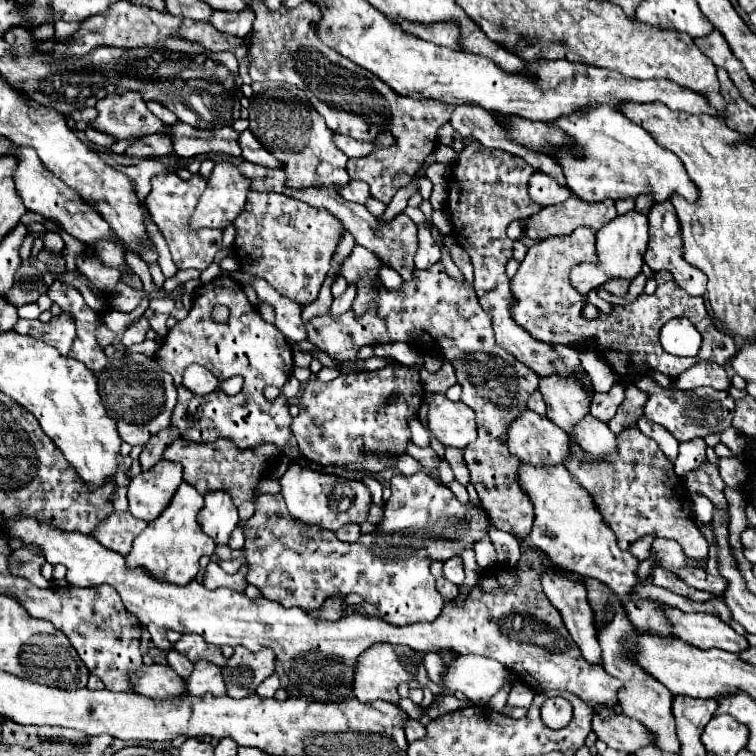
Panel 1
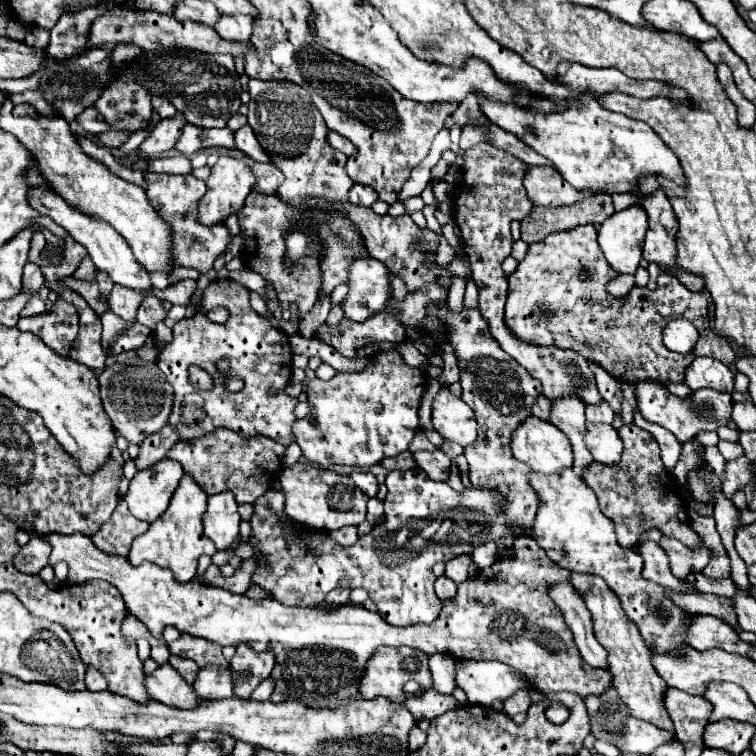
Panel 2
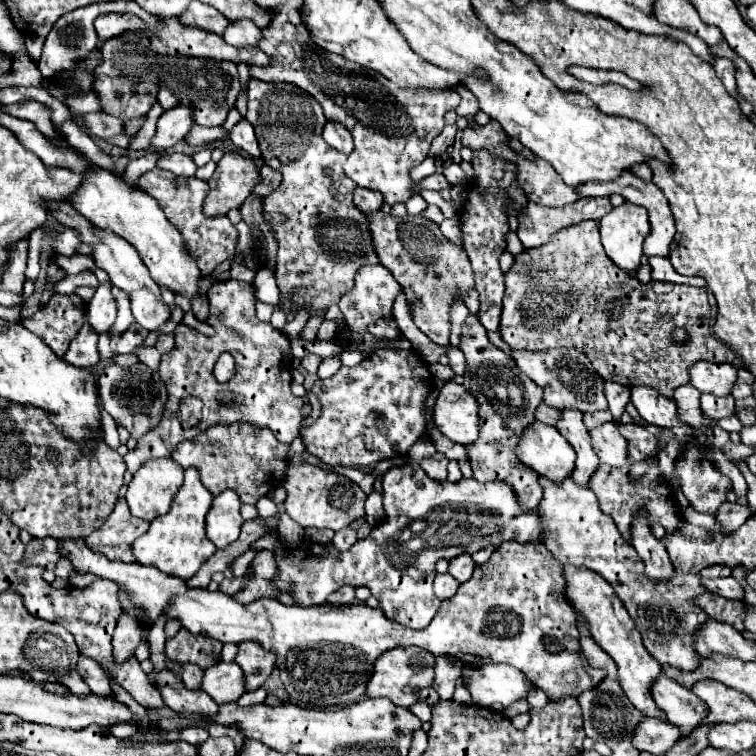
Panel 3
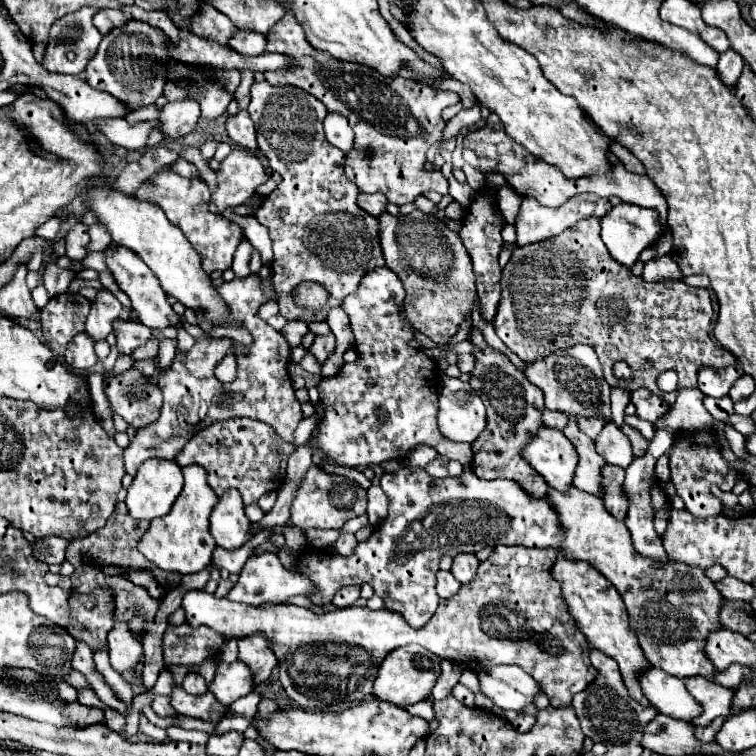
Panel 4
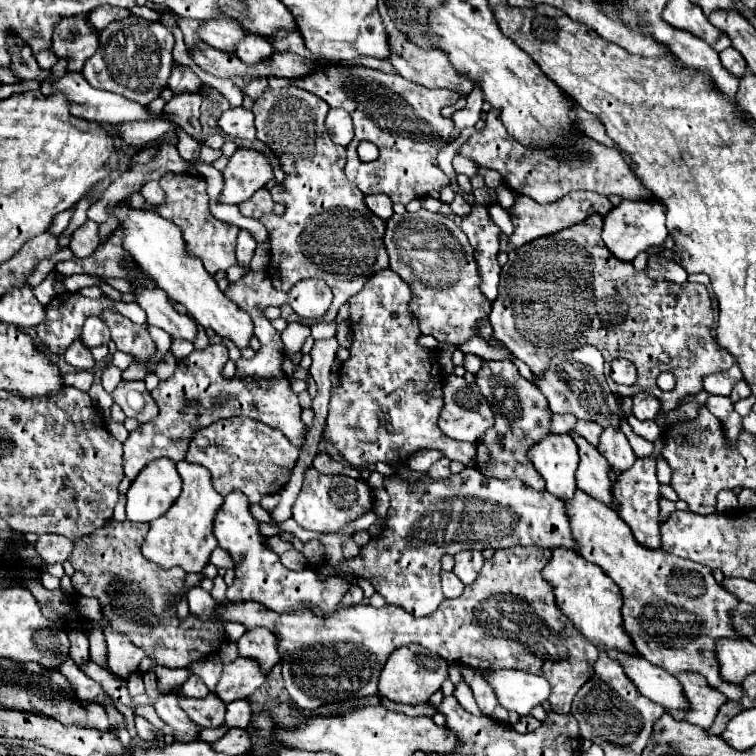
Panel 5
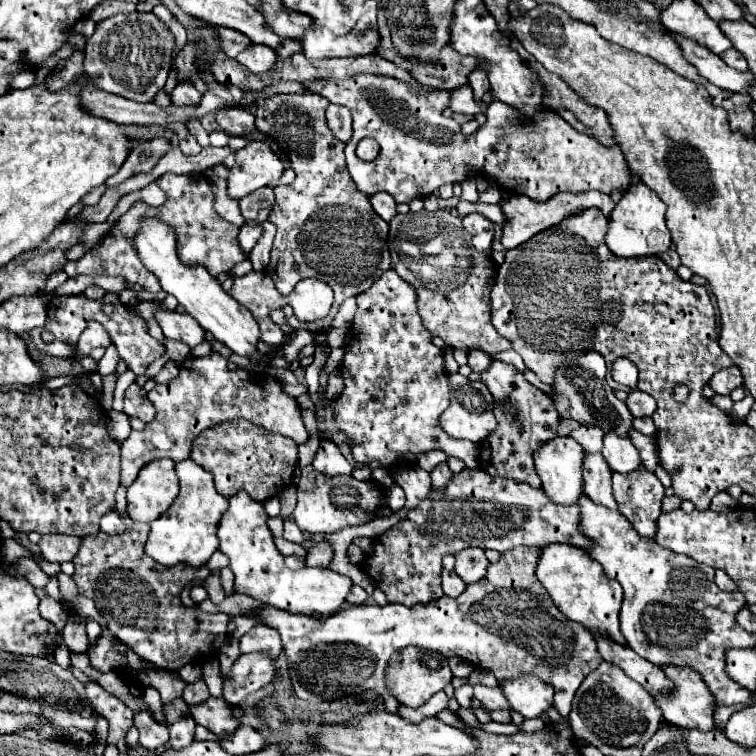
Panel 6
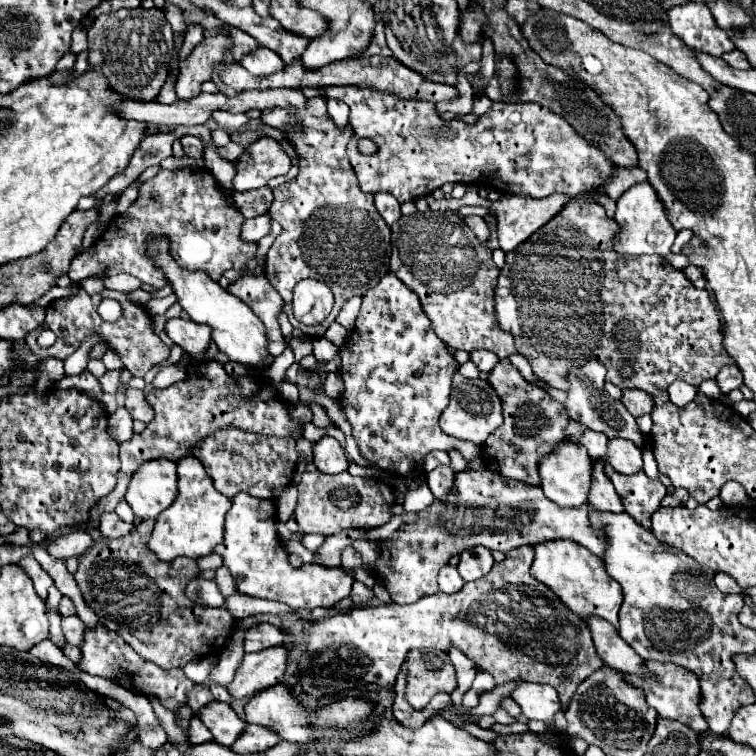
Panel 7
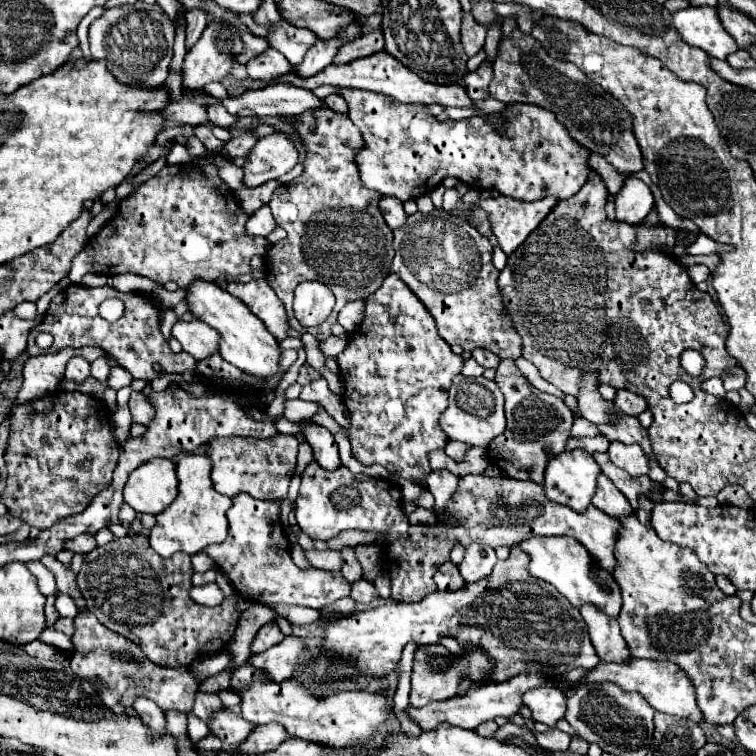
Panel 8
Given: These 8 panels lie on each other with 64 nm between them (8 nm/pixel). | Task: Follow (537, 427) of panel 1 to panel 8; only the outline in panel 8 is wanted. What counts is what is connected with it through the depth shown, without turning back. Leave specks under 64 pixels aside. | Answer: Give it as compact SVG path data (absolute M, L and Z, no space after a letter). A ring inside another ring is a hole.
M564 450L548 460L542 486L552 502L584 512L596 490L598 474L600 468L588 452Z

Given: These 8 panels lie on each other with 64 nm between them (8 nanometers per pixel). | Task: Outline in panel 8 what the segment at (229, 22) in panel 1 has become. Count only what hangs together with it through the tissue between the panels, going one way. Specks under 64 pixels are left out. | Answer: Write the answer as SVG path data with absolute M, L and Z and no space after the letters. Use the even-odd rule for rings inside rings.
M268 48L268 50L264 50L262 54L258 54L256 58L250 60L246 64L246 70L248 70L248 76L252 80L270 82L270 80L274 80L282 74L288 74L292 70L292 66L280 52L274 52L272 48Z

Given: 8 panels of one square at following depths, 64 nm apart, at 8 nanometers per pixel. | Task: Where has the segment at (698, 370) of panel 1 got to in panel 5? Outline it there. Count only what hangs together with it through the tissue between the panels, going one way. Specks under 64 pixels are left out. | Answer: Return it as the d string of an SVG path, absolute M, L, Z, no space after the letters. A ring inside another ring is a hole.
M734 364L730 370L726 372L718 372L718 374L710 374L706 376L706 380L702 380L702 386L708 394L714 394L714 396L728 396L732 386L742 380L742 372L740 368Z

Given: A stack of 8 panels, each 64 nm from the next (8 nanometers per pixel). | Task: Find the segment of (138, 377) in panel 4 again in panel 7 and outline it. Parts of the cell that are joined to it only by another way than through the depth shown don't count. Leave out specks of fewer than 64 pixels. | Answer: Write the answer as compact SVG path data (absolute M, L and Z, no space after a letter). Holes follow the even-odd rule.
M134 388L126 390L126 410L132 414L134 420L142 420L146 424L154 418L154 410L146 402L146 396L142 390L134 390Z

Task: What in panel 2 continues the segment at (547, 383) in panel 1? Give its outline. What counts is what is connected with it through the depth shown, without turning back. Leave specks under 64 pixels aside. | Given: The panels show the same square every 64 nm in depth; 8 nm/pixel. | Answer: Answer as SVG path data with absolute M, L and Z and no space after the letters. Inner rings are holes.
M558 396L558 400L552 400L552 412L550 422L560 428L572 442L574 452L574 474L582 478L590 462L594 460L584 444L584 432L586 432L586 416L584 416L586 404L578 400L578 396Z

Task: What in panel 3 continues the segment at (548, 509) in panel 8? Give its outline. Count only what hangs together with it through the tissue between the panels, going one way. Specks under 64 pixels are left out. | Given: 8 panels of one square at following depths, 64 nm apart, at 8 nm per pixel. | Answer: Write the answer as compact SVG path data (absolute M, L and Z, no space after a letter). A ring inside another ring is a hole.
M406 464L406 466L400 466L400 468L388 470L388 472L382 476L382 486L384 486L384 510L386 510L386 520L384 520L380 526L372 528L372 532L370 532L364 540L358 540L350 550L338 552L338 550L334 548L334 544L326 544L326 546L324 546L324 544L312 544L312 542L308 542L308 540L302 540L302 544L298 544L298 548L296 548L296 546L292 548L292 546L280 544L280 546L274 550L274 558L276 558L276 566L278 566L278 576L274 578L274 588L278 588L280 592L290 594L290 596L294 598L294 604L296 604L296 606L312 606L312 604L314 604L314 606L320 606L320 604L326 602L326 596L328 596L330 592L338 590L338 588L344 586L344 584L348 584L348 586L366 586L366 588L372 592L372 596L380 602L380 610L382 610L390 620L394 620L394 622L398 622L398 624L404 624L404 626L408 626L408 628L420 630L420 628L426 628L426 626L430 624L430 620L436 616L436 612L438 612L438 608L440 608L440 600L434 596L434 590L432 590L432 582L434 582L434 576L436 576L434 566L436 566L436 562L438 562L440 558L456 558L458 554L464 554L464 552L472 554L472 552L478 552L480 548L488 546L488 542L494 544L494 546L502 544L504 540L516 540L516 542L522 542L522 544L524 544L524 542L534 542L534 544L540 542L540 518L538 518L538 512L520 514L520 506L518 506L516 496L514 496L512 488L510 488L508 484L502 484L502 482L486 482L486 484L482 484L482 482L476 482L474 478L470 478L470 480L460 480L458 484L452 484L452 482L448 482L448 480L436 482L436 480L430 480L430 478L426 476L426 472L424 472L418 464Z

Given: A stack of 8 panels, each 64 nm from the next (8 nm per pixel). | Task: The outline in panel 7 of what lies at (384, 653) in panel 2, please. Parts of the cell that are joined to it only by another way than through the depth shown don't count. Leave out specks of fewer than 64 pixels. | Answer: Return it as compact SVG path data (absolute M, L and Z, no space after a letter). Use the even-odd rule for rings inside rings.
M418 648L406 656L406 700L412 708L424 708L434 694L450 694L456 688L454 668L446 652Z

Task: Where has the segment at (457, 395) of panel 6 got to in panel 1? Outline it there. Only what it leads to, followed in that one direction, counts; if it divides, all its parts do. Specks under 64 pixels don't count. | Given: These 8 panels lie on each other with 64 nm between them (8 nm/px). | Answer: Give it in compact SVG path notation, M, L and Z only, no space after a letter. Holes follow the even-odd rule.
M446 394L428 396L428 428L444 444L452 448L466 448L476 440L474 410L464 402L452 402Z

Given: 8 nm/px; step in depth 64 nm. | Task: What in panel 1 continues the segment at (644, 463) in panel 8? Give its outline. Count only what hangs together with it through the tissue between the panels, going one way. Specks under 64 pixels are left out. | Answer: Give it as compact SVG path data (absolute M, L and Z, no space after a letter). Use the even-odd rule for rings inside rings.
M590 414L574 426L574 432L570 432L570 444L578 444L596 458L606 458L616 452L616 436L604 422Z

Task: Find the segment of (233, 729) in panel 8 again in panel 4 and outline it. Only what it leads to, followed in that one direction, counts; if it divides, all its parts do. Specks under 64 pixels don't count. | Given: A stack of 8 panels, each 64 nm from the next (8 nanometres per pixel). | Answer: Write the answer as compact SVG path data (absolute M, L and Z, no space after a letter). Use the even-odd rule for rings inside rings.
M176 684L174 690L170 692L170 704L182 716L212 720L212 722L220 722L222 712L226 710L224 704L218 704L218 700L214 700L212 692L204 692L202 696L190 696L180 684Z

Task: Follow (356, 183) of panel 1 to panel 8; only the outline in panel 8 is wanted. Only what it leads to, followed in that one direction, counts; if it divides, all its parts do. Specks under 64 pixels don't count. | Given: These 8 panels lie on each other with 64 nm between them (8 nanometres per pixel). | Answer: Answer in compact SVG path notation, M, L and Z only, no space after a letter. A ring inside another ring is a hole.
M382 196L380 198L380 212L386 220L386 224L394 230L394 228L400 228L404 222L406 222L406 212L402 208L402 202L400 200L394 200L390 196Z

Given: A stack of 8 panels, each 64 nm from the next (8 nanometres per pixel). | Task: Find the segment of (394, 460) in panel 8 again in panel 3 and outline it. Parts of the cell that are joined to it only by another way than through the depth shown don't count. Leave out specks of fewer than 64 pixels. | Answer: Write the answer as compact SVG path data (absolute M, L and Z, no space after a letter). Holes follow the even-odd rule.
M382 264L366 266L366 268L358 270L358 276L354 278L354 288L350 292L346 292L346 296L342 296L338 306L344 314L346 324L350 324L350 330L360 332L364 336L364 342L374 344L378 340L366 332L366 326L378 318L386 318L392 314L392 304L394 304L398 292L400 292L400 284L394 280L394 276L390 274L388 268L384 268ZM380 348L358 366L342 366L332 378L316 380L312 392L320 402L320 418L312 426L300 428L300 438L308 454L314 454L328 466L364 468L384 458L404 456L420 438L430 436L436 450L450 460L466 458L466 448L446 440L432 424L426 410L426 396L434 386L434 378L420 358L408 352L408 358L398 358L398 350Z

